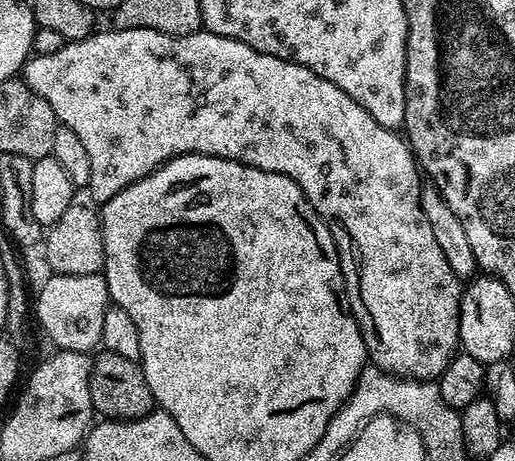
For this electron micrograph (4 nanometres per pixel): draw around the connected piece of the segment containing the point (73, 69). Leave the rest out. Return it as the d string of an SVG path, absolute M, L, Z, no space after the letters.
M113 28L108 31L97 30L93 35L82 40L70 40L65 43L63 50L58 50L56 54L30 55L23 69L25 84L31 86L31 90L38 92L47 101L64 127L75 130L75 134L79 134L79 139L87 150L87 158L91 162L91 178L87 189L87 195L90 198L88 199L97 200L93 202L104 202L115 198L115 194L119 194L137 180L150 176L155 169L162 168L168 160L174 160L176 156L218 156L224 160L234 160L252 168L283 174L291 178L291 182L295 182L295 186L303 190L307 202L311 202L311 206L317 211L319 218L327 226L327 230L331 230L331 238L335 242L341 263L343 296L349 311L357 319L357 325L363 334L365 351L372 367L381 368L392 376L410 380L433 382L441 377L443 370L459 352L461 338L459 314L463 284L451 270L451 266L447 266L447 258L443 258L443 250L439 250L439 241L436 240L435 233L431 231L427 218L423 218L421 205L423 176L419 171L417 157L414 156L408 143L394 129L379 126L379 122L375 122L375 118L371 118L371 114L367 114L367 110L363 110L363 106L359 106L355 98L343 94L343 90L339 90L339 86L335 86L332 82L327 82L327 78L319 78L319 74L307 70L307 66L299 66L290 60L263 54L238 40L223 38L219 34L204 30L192 32L186 36L168 36L159 34L155 30Z

